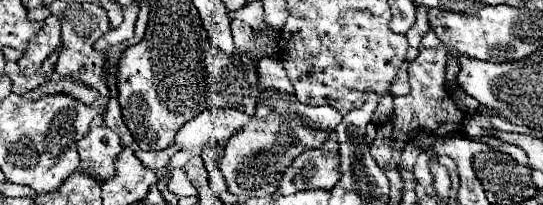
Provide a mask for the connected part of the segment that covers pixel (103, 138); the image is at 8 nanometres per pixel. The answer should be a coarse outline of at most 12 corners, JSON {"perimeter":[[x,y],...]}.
{"perimeter":[[104,123],[78,143],[82,167],[114,175],[120,137]]}

